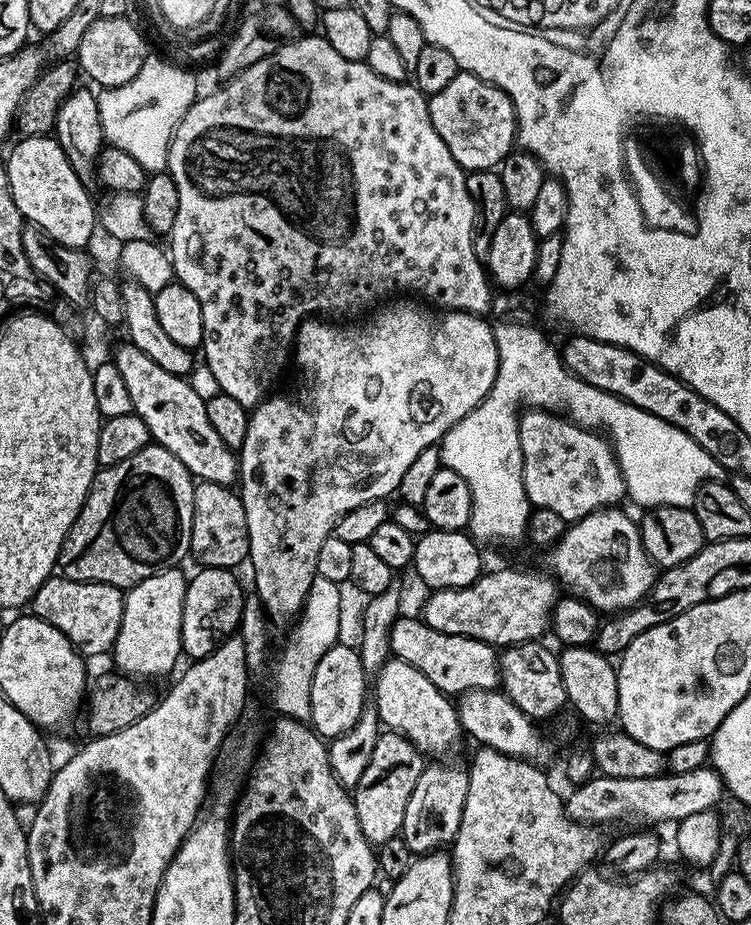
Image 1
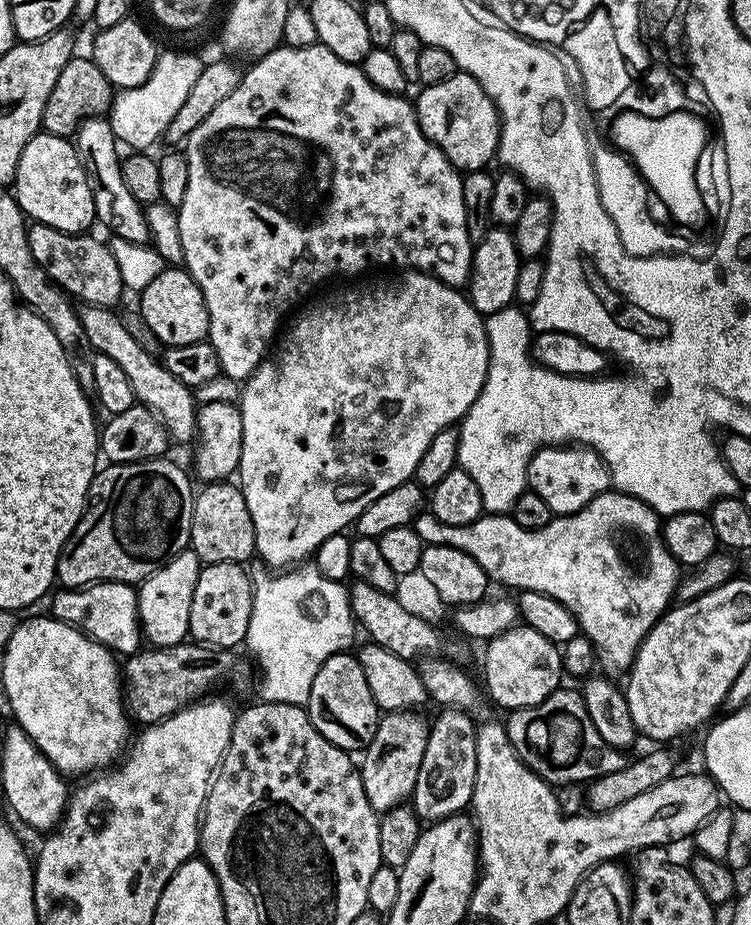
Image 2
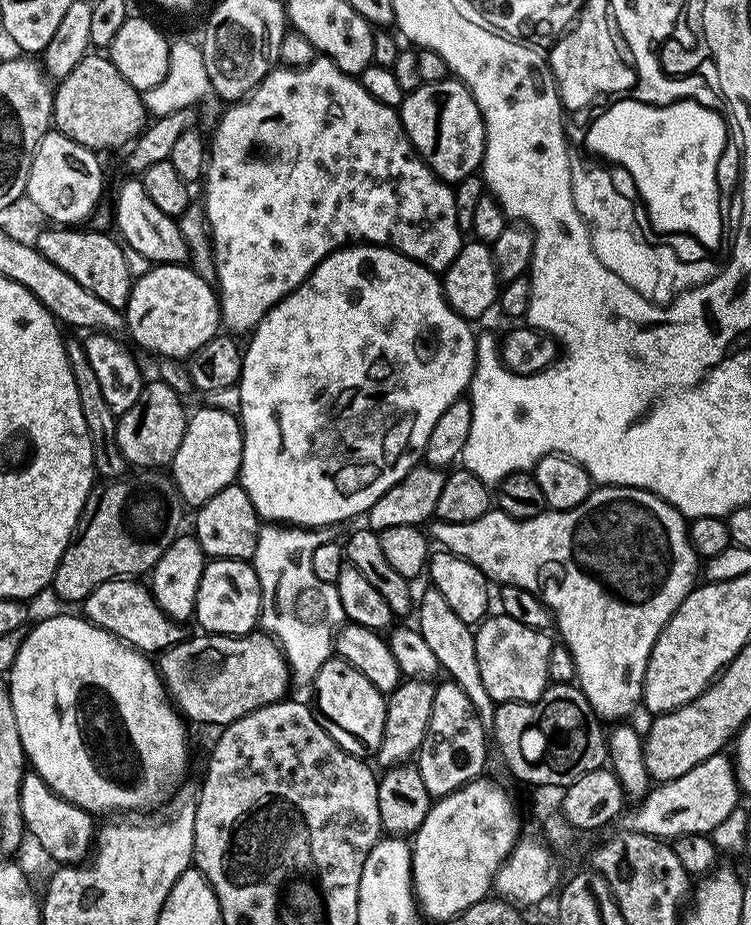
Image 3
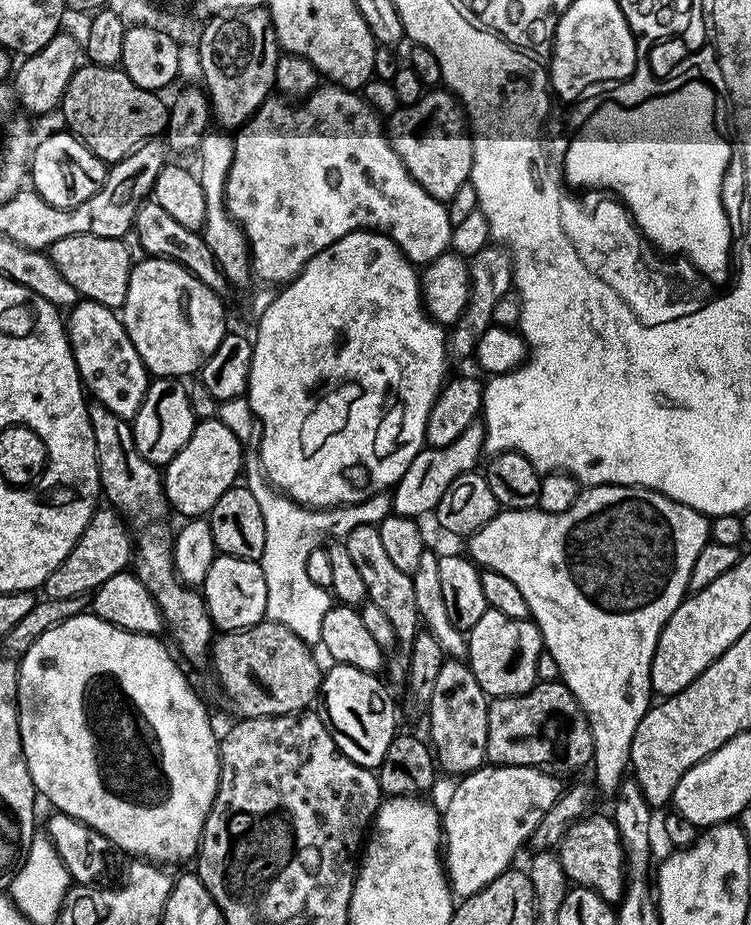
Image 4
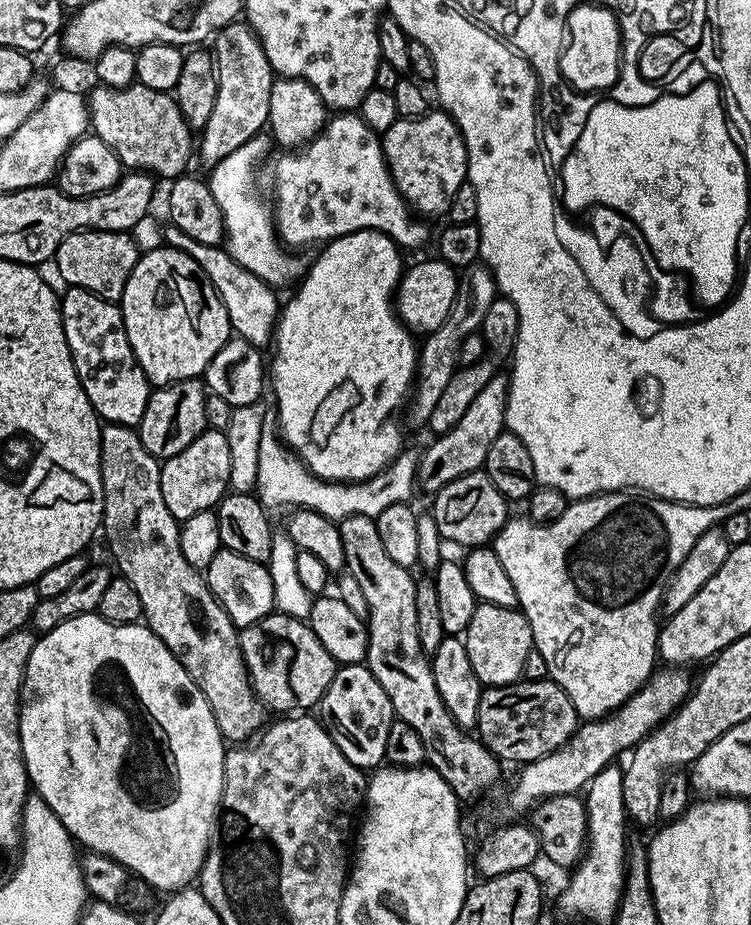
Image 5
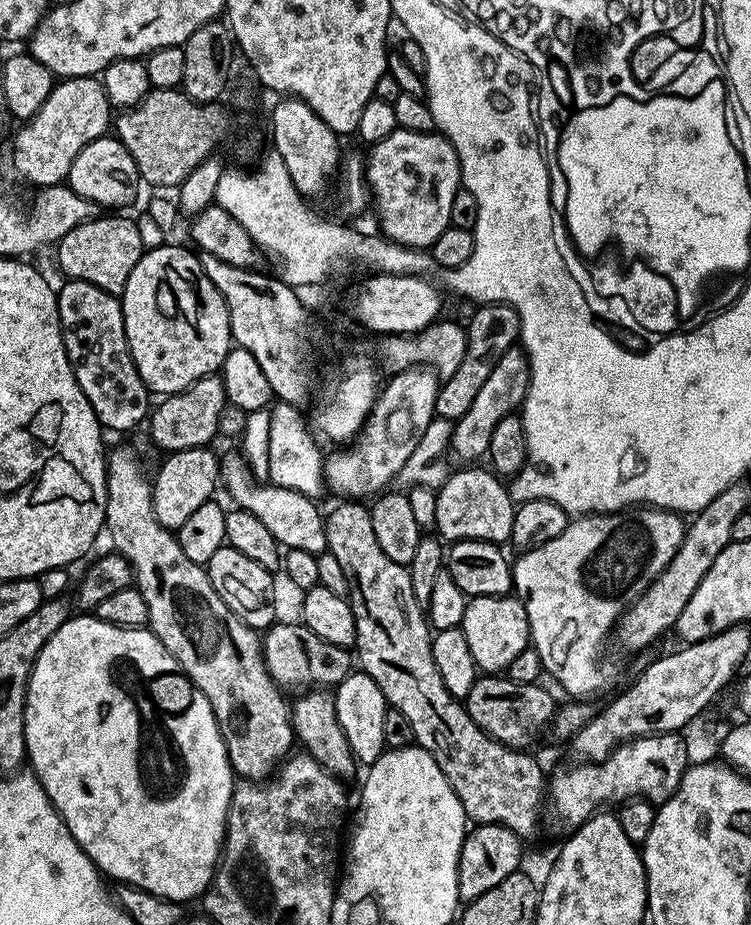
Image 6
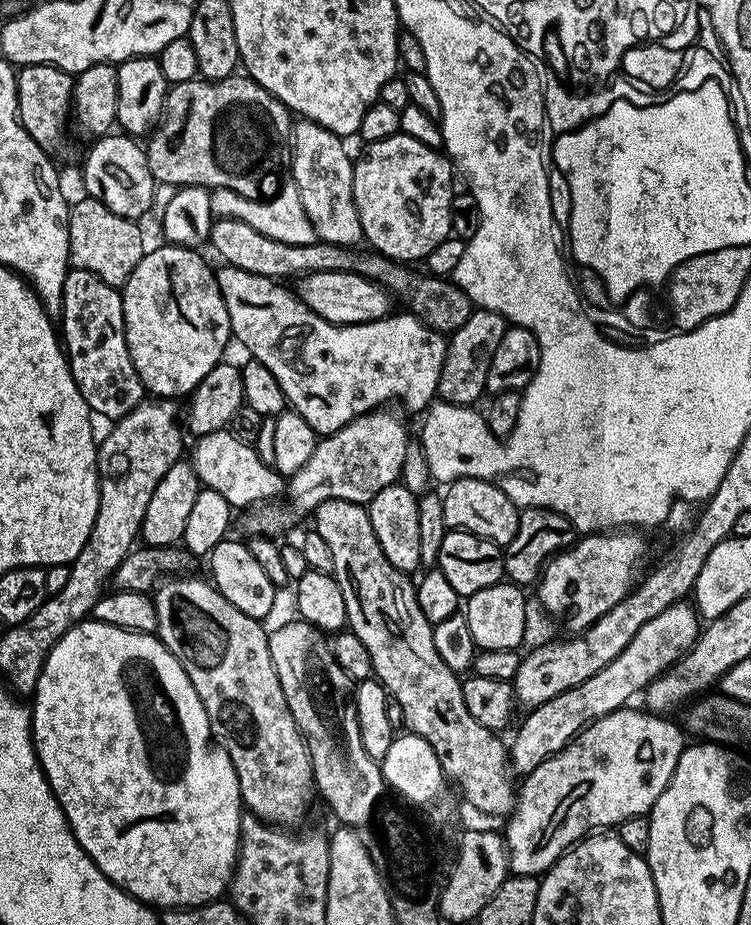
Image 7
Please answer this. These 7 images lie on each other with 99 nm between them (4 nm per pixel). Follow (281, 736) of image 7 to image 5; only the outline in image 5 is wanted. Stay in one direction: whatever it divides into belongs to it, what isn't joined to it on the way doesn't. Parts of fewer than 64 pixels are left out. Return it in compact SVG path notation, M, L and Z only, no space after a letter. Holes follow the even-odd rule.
M105 423L100 430L100 473L104 483L104 519L102 536L108 539L108 548L120 567L119 575L138 590L142 602L143 619L158 637L182 662L190 678L200 685L202 694L214 714L214 722L221 736L228 742L247 742L265 727L266 709L256 697L240 649L238 625L226 614L216 595L208 589L201 569L186 562L180 545L180 524L166 510L160 481L161 461L144 449L139 431L126 424Z

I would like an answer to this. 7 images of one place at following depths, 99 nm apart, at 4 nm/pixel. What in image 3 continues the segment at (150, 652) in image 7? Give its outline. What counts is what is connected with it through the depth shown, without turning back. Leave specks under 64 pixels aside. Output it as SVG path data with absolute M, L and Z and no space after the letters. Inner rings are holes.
M83 615L52 616L41 624L34 624L27 629L24 641L20 643L20 649L14 658L12 671L6 676L8 693L12 696L14 706L14 718L18 722L18 734L31 771L37 772L46 782L46 786L50 786L50 790L54 790L63 800L69 800L83 812L148 814L156 810L151 808L158 807L179 786L180 779L188 772L188 732L184 729L186 721L176 711L176 705L169 700L168 691L164 689L164 681L160 678L157 665L153 661L151 664L148 661L151 659L145 653L123 644L114 634L102 630L96 624L91 624Z

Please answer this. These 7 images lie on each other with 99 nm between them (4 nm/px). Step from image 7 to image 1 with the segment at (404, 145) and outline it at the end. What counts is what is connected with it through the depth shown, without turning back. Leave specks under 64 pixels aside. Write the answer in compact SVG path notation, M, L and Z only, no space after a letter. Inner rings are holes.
M459 72L446 85L446 90L429 96L428 109L434 130L438 130L442 142L450 146L450 154L454 154L461 168L468 172L495 169L517 143L516 107L512 99L498 86L469 72Z

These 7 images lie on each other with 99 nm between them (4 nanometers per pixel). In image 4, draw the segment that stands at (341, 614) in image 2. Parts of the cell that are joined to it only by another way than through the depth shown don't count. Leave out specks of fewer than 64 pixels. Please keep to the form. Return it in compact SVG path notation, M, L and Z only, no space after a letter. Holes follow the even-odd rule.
M256 438L248 440L244 448L242 472L245 477L248 475L246 486L250 490L250 494L254 494L258 507L262 509L262 522L266 522L266 550L262 550L262 558L258 562L262 566L262 574L266 578L267 619L286 626L294 634L298 634L298 638L305 640L309 646L319 645L322 634L322 618L326 618L326 614L334 606L334 600L329 589L314 586L314 582L310 582L310 578L306 574L306 558L310 558L310 550L321 547L329 538L348 536L350 530L354 530L354 526L366 526L367 524L379 526L392 512L392 497L388 492L379 492L362 502L341 504L339 508L309 508L299 504L284 493L277 492L269 484L268 478L260 466L260 441Z

